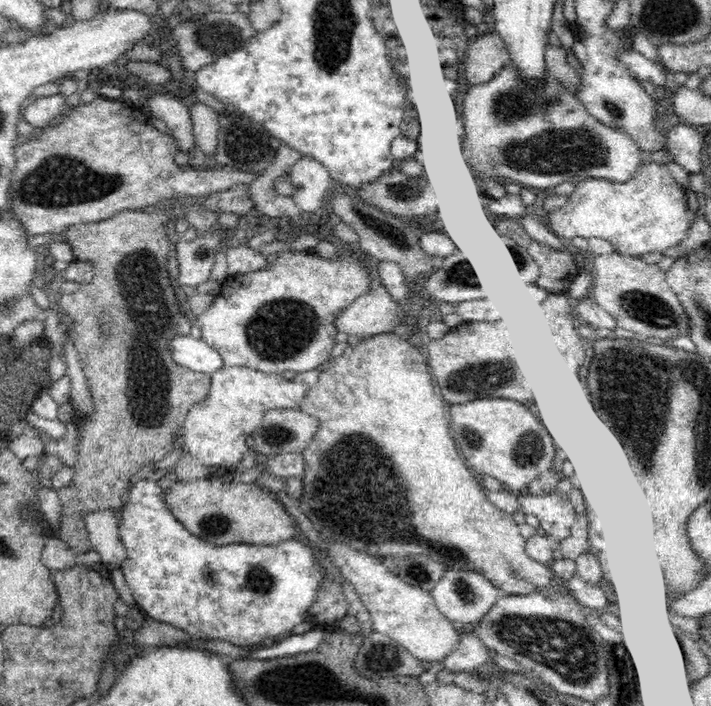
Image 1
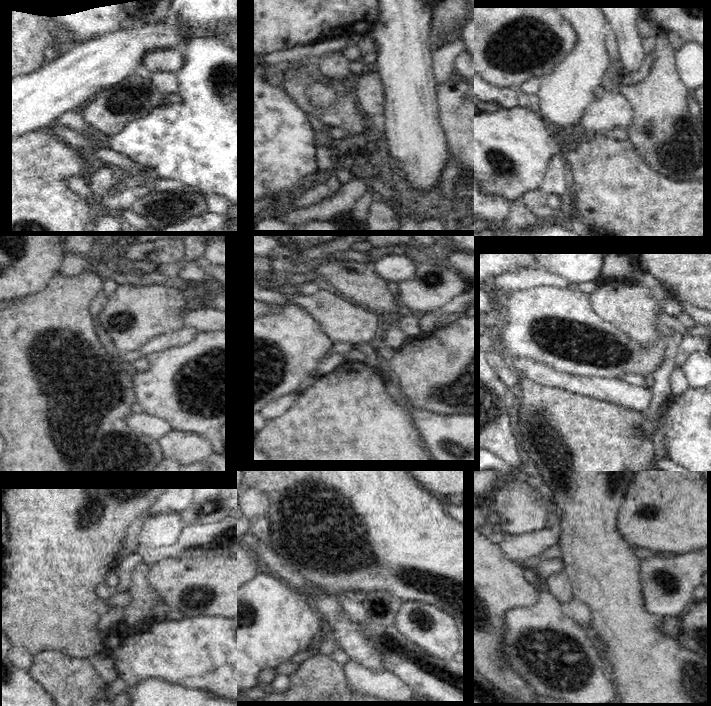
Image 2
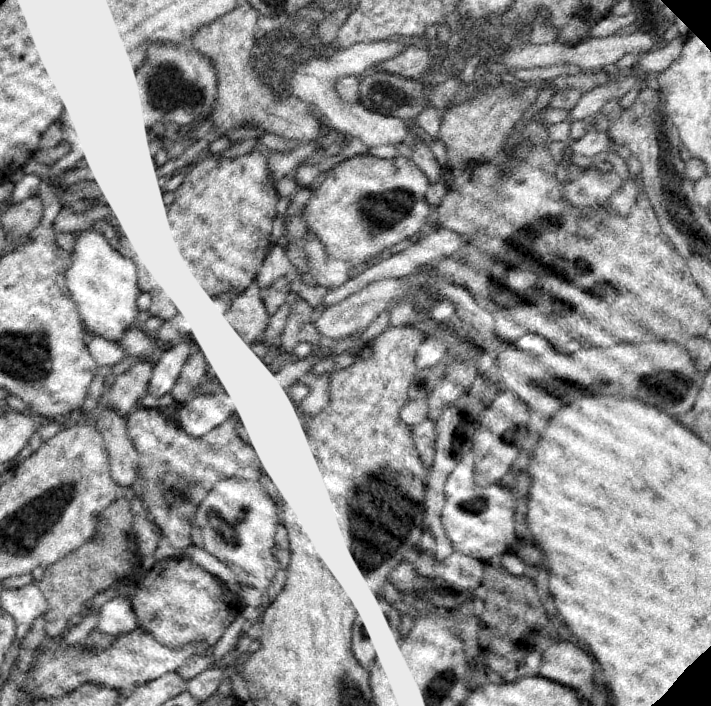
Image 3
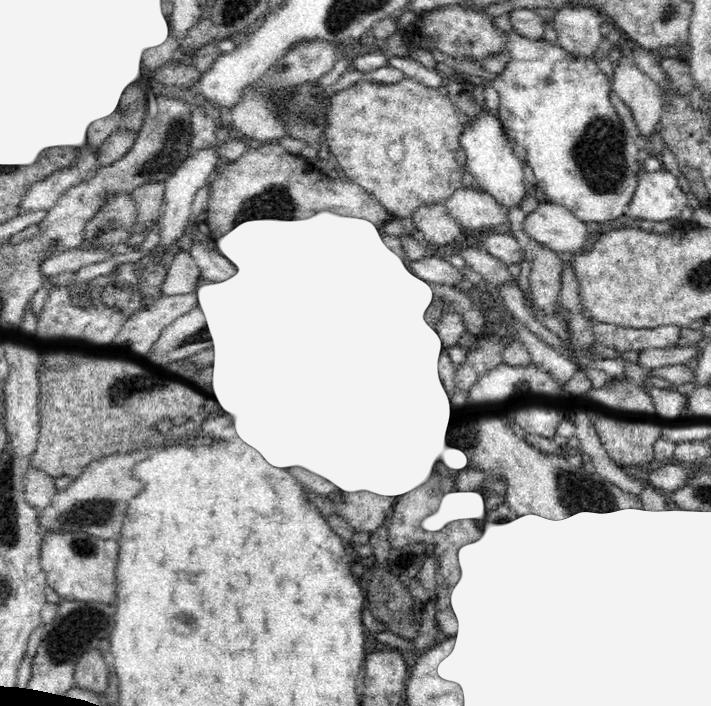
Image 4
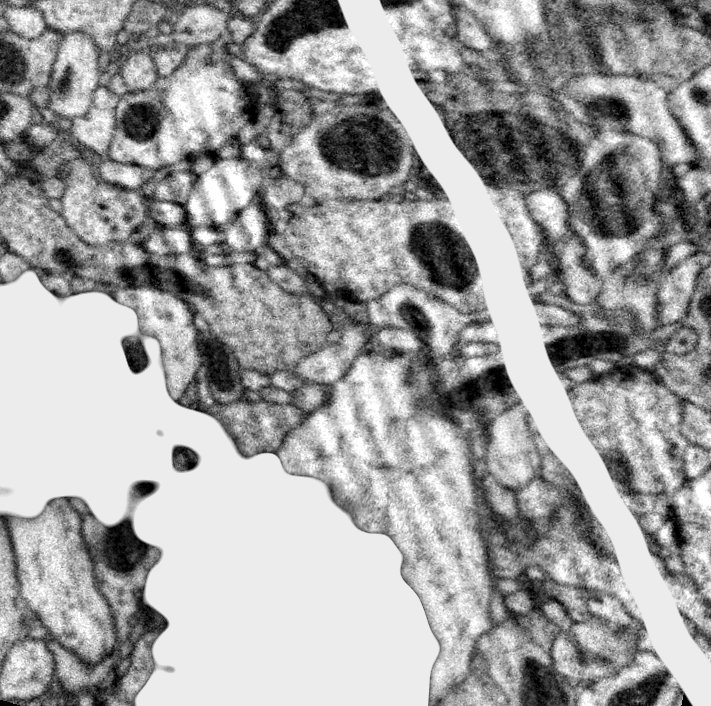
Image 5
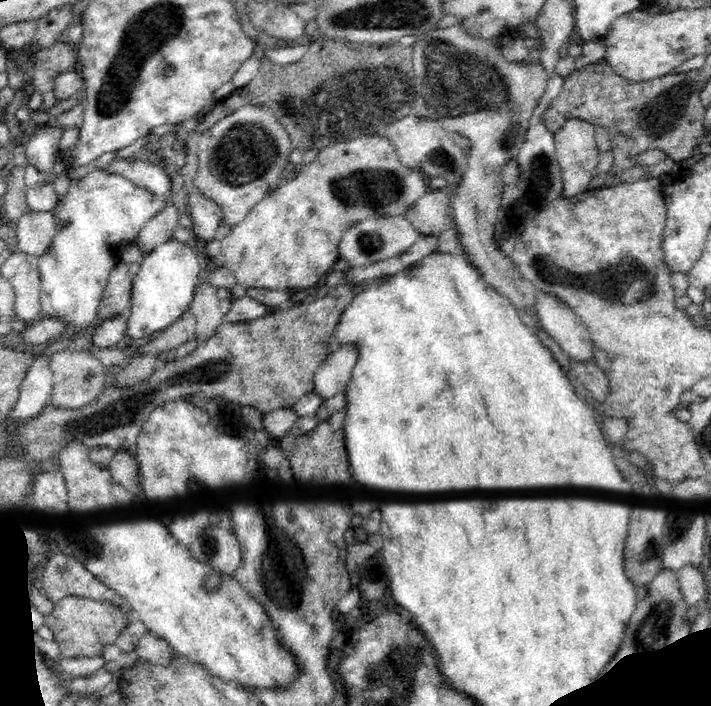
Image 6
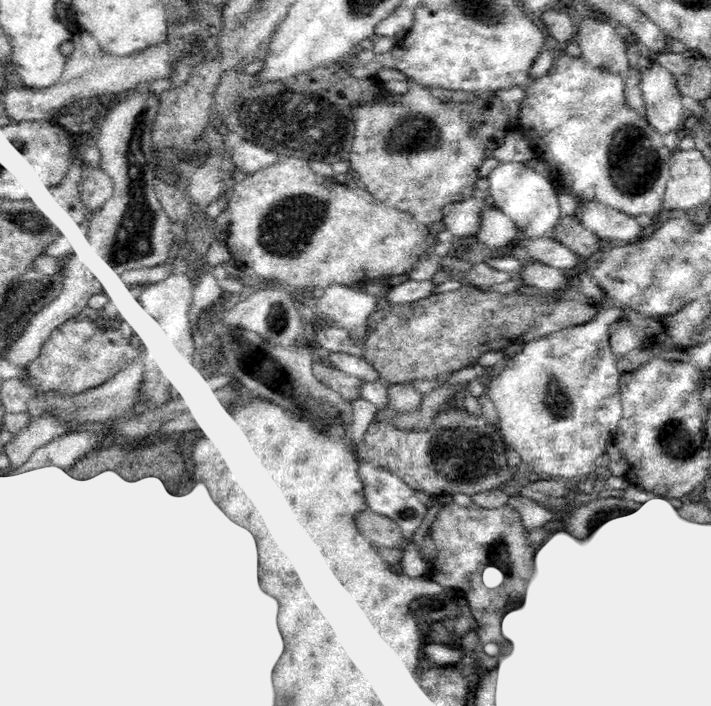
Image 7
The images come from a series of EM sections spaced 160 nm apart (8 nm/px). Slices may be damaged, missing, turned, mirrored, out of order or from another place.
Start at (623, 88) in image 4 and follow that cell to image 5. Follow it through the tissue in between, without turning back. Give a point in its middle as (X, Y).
(138, 71)

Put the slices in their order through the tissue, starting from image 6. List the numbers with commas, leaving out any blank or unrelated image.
6, 5, 7, 4, 3, 2, 1

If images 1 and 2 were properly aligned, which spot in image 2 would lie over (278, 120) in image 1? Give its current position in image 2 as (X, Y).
(191, 177)

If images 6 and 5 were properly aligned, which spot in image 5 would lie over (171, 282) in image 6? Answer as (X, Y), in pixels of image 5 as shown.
(223, 205)

